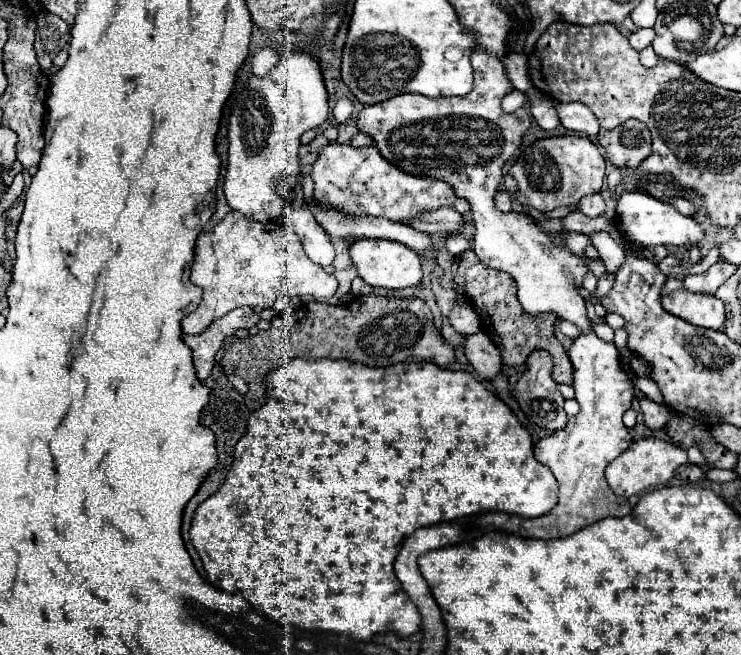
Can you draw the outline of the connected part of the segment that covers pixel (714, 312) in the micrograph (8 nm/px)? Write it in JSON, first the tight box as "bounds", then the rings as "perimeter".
{"bounds":[662,290,724,330],"perimeter":[[[676,290],[662,298],[662,308],[694,326],[722,330],[724,328],[724,304],[710,294],[694,294]]]}

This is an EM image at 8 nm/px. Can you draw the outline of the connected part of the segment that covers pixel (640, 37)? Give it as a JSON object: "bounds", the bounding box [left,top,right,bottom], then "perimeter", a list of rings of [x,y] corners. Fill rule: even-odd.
{"bounds":[628,28,654,50],"perimeter":[[[640,28],[640,30],[632,32],[630,38],[628,38],[628,42],[634,50],[644,50],[646,46],[652,44],[652,40],[654,40],[654,30],[652,28]]]}

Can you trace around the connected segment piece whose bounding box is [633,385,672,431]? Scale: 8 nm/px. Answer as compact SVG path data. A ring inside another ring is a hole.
M634 386L634 394L640 403L641 412L644 413L644 423L651 430L660 430L668 423L672 417L672 411L666 405L659 405L646 397L637 386Z

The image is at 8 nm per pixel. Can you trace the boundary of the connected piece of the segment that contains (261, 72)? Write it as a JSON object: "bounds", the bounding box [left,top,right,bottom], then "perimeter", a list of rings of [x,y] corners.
{"bounds":[250,48,280,78],"perimeter":[[[262,48],[258,50],[252,58],[250,58],[250,64],[252,64],[252,72],[258,76],[258,78],[264,78],[270,74],[270,70],[278,64],[280,60],[280,54],[272,48]]]}

